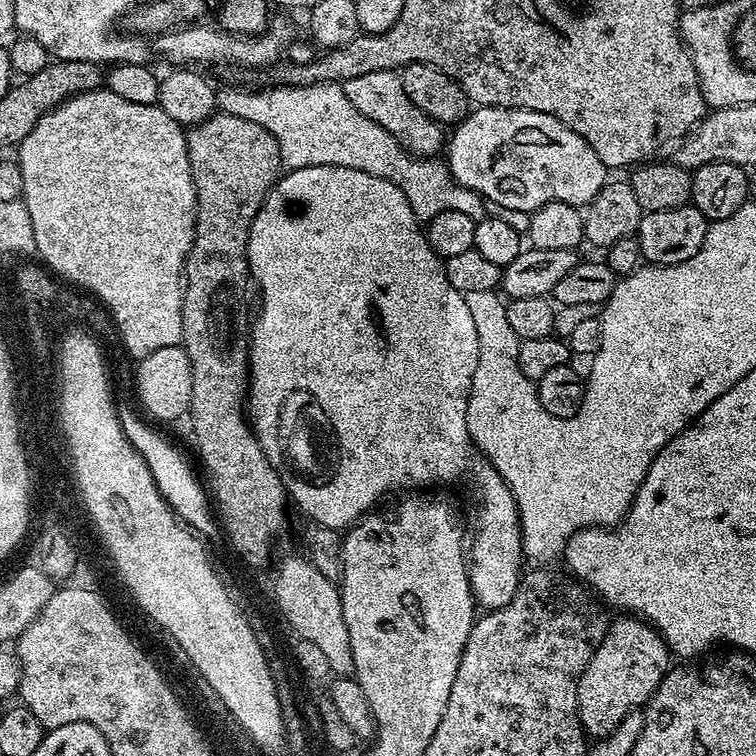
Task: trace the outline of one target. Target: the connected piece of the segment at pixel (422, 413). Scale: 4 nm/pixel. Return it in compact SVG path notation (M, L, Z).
M306 166L285 171L268 191L268 196L248 228L248 270L254 284L264 291L264 305L256 320L254 316L250 324L250 376L253 381L268 380L272 372L276 372L280 388L292 388L292 384L304 384L304 388L312 388L312 392L320 396L320 404L328 408L328 416L336 420L336 428L340 428L340 441L344 444L344 468L341 468L341 476L336 484L328 488L298 486L290 492L291 503L295 507L297 504L313 524L344 530L355 524L361 516L373 511L383 501L380 499L395 488L424 490L427 489L424 488L427 484L452 484L469 472L473 486L480 491L480 505L472 516L472 528L470 524L468 581L472 584L472 594L477 605L481 609L491 610L506 606L510 598L514 598L520 586L526 557L520 541L520 515L514 494L498 474L498 470L494 470L478 454L466 426L468 395L474 378L474 366L478 366L478 330L474 330L474 317L466 307L464 293L450 284L444 263L442 257L430 246L425 229L414 214L406 194L402 194L402 190L394 186L394 182L386 182L386 178L374 178L374 174L362 174L362 170L350 170L346 166Z

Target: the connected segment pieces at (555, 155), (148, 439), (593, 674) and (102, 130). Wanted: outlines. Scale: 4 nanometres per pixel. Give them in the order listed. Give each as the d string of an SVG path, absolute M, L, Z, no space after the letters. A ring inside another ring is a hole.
M473 107L451 129L446 140L447 152L448 172L458 183L484 197L489 205L497 204L498 207L509 208L512 212L531 214L550 202L586 206L606 184L605 166L584 139L574 134L570 126L558 122L558 118L525 108Z
M123 406L117 407L116 413L122 422L122 430L126 434L126 438L130 438L134 450L138 450L138 454L142 454L142 458L146 462L158 490L164 496L164 501L168 503L168 507L193 533L204 537L212 536L215 532L218 532L218 520L210 507L205 485L202 480L202 485L200 485L199 478L192 473L192 468L184 461L183 454L166 437L159 436L151 428L153 425L147 419L144 419L145 421L139 420L130 409L123 408ZM204 492L206 497L204 497Z
M620 614L609 623L608 633L602 638L598 650L594 650L594 658L586 666L582 678L578 682L578 714L580 715L580 724L589 737L599 738L608 736L626 714L643 709L651 700L652 695L658 690L665 672L669 671L668 656L670 649L664 637L648 623L647 620L641 620L639 616L631 614Z
M107 90L79 92L77 96L72 96L63 104L51 108L42 118L38 118L34 130L30 130L30 134L26 134L24 141L18 145L18 159L24 187L22 201L29 208L34 228L35 255L61 281L77 289L87 290L107 308L115 331L117 333L120 331L120 340L130 355L143 358L154 354L154 350L179 345L184 339L182 334L184 261L188 251L192 249L192 239L196 233L196 191L190 170L188 137L185 129L178 122L174 122L174 118L170 118L170 114L166 114L156 104L138 106L138 102L126 102L126 98L118 98L118 94Z

